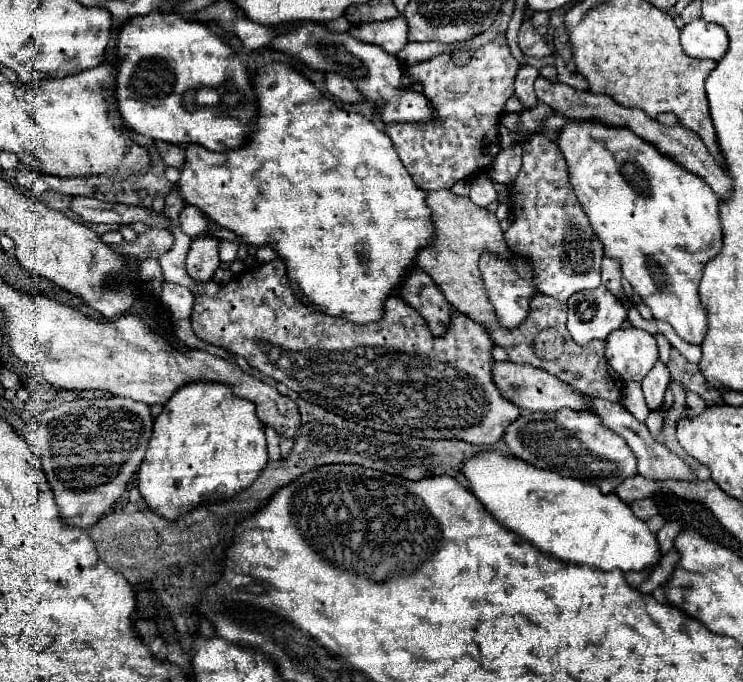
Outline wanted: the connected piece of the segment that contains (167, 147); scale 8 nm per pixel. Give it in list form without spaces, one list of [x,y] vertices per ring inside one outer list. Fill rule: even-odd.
[[[155,141],[155,149],[161,155],[161,159],[165,161],[165,165],[181,167],[185,161],[185,147],[183,145],[175,145],[175,143],[167,143],[167,141]]]

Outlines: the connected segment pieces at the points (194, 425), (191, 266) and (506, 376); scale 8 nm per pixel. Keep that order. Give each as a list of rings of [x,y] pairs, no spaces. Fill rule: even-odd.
[[[193,381],[189,385],[179,387],[173,397],[163,405],[161,415],[155,417],[153,435],[149,439],[145,459],[139,467],[137,483],[141,497],[145,499],[149,509],[167,519],[177,519],[181,513],[189,511],[201,501],[227,499],[233,497],[237,491],[249,487],[265,463],[265,427],[255,413],[255,405],[251,405],[251,401],[235,397],[229,385],[221,385],[215,381]]]
[[[195,237],[187,253],[187,273],[197,281],[207,281],[219,267],[219,237]]]
[[[497,361],[493,365],[493,383],[499,389],[499,393],[511,401],[513,405],[517,405],[523,411],[559,411],[563,407],[575,409],[575,411],[585,411],[587,409],[587,401],[583,401],[583,397],[577,395],[577,391],[559,381],[555,375],[531,367],[531,365],[519,365],[513,361]]]

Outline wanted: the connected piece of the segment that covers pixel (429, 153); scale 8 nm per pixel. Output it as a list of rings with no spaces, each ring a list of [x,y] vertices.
[[[499,37],[473,53],[473,59],[457,67],[451,57],[433,57],[407,69],[415,81],[423,83],[423,95],[437,109],[437,121],[423,129],[421,125],[393,125],[385,129],[391,137],[399,159],[423,191],[451,189],[457,181],[467,179],[477,169],[491,165],[499,153],[499,109],[513,95],[513,81],[519,69],[517,59],[509,53],[505,37]]]

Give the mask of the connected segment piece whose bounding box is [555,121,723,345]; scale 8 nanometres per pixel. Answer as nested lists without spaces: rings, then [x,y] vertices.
[[[567,121],[555,139],[559,151],[567,161],[567,173],[573,193],[589,217],[591,229],[603,243],[607,257],[621,261],[623,277],[641,295],[643,303],[651,309],[653,317],[667,321],[675,333],[695,345],[701,345],[707,323],[705,309],[699,301],[699,281],[703,269],[721,247],[721,223],[719,223],[719,199],[707,183],[675,165],[671,157],[665,157],[641,137],[635,137],[631,129],[609,127],[601,121]]]

